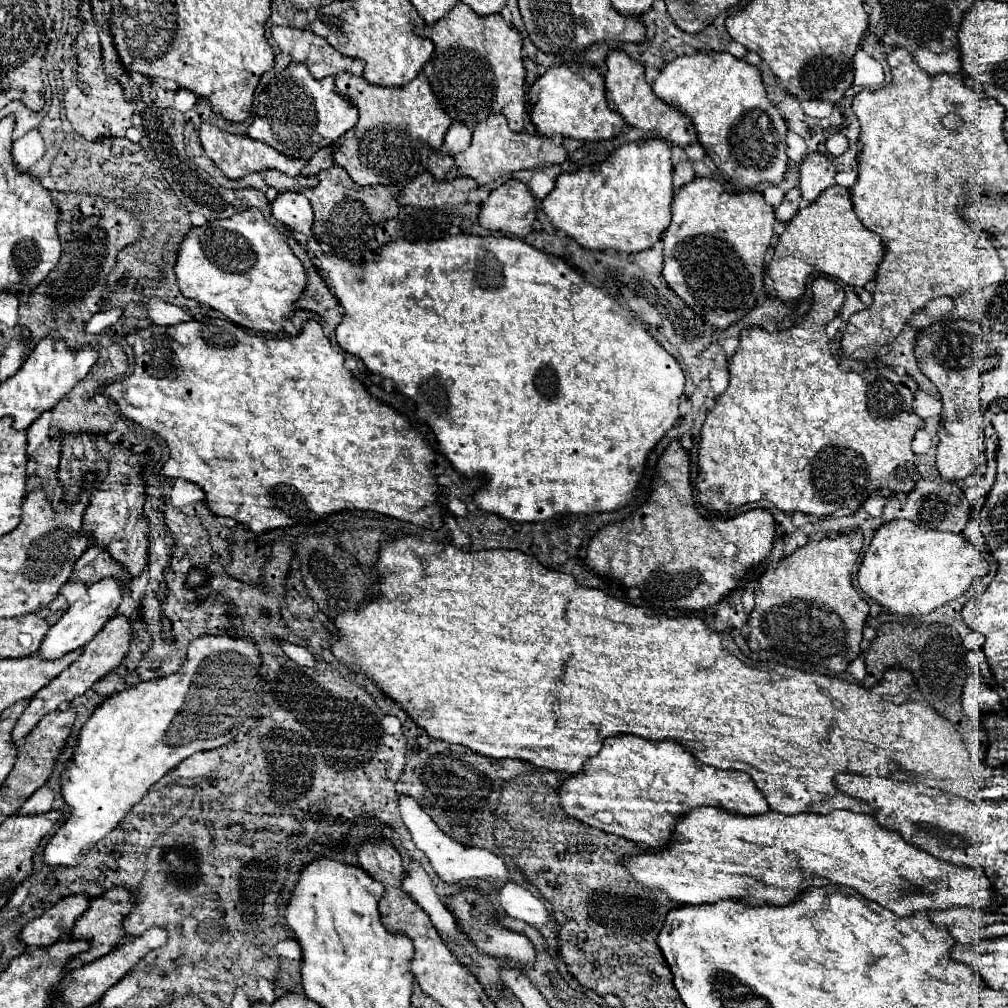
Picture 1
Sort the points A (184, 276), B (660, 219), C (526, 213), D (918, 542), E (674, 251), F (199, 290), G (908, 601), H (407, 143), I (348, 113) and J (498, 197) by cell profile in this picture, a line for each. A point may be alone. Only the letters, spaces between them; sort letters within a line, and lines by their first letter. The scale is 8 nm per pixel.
A F
B
C J
D G
E
H
I

